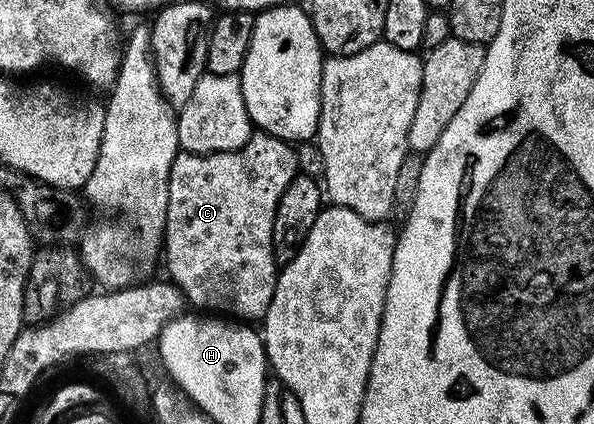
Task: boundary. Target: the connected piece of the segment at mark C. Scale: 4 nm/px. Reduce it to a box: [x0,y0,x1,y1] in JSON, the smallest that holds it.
[162,129,298,321]

